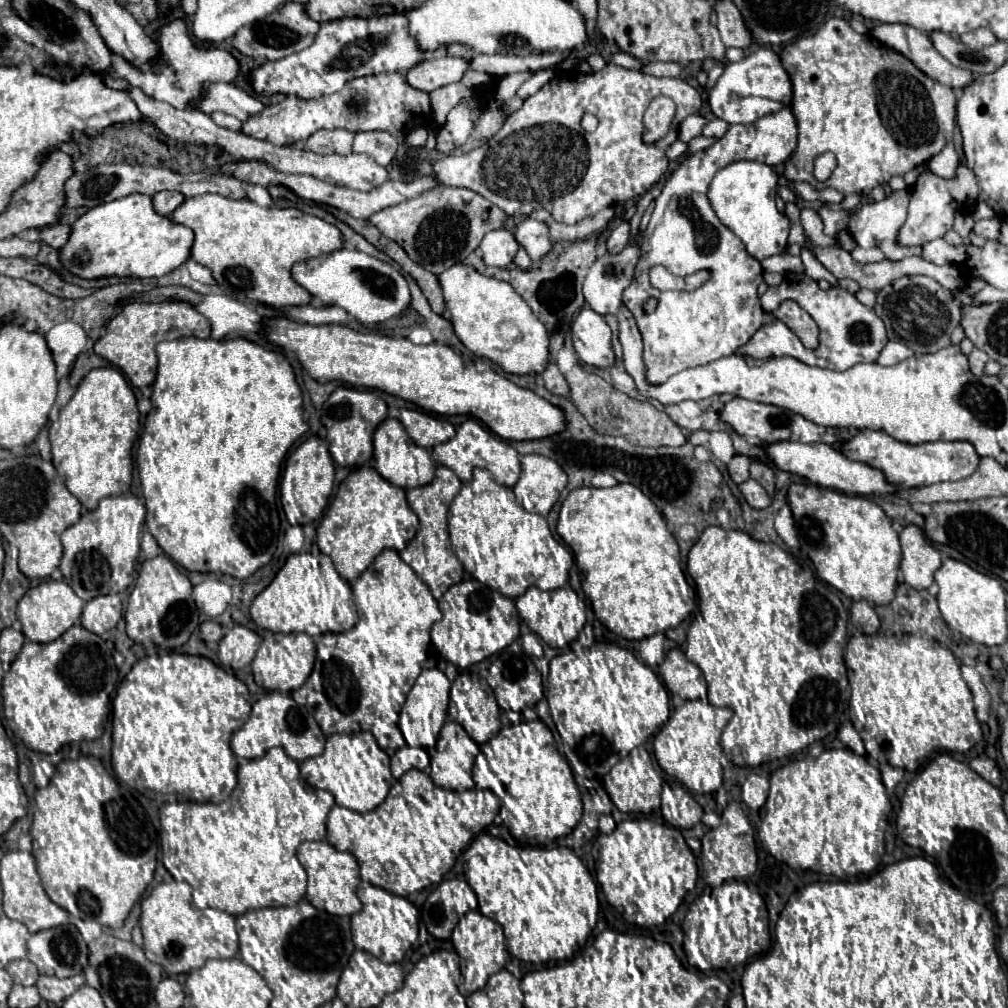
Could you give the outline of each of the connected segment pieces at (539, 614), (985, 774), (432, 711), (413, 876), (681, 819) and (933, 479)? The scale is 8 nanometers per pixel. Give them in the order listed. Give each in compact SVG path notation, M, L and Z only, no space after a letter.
M532 586L522 596L518 596L514 602L516 602L516 608L518 608L524 624L532 632L536 632L550 648L568 646L572 640L578 638L578 632L582 630L582 626L586 622L586 604L578 598L578 594L572 588L558 588L558 590L544 592L540 588Z
M978 756L978 758L974 758L974 760L970 762L970 768L972 768L974 772L978 772L978 774L980 774L984 780L988 780L990 784L1000 786L1000 770L998 770L998 766L996 766L994 760Z
M438 668L422 670L416 684L412 686L412 690L406 696L406 702L404 702L404 708L400 712L400 720L398 720L398 726L400 726L408 746L434 748L438 734L440 734L440 728L446 720L448 702L450 702L450 682L444 676L444 672Z
M410 770L402 778L394 782L386 800L374 808L372 812L354 812L344 806L334 806L328 814L328 842L338 848L346 850L356 856L360 864L360 876L364 882L370 882L378 888L394 892L398 896L408 896L412 892L424 890L432 884L442 882L444 874L454 866L456 858L462 850L488 826L492 824L494 816L500 810L500 798L490 790L466 790L454 792L444 790L432 782L432 778L422 770Z
M676 780L664 784L662 790L662 816L674 828L692 828L702 818L702 806L684 790Z
M860 430L858 436L854 436L852 440L848 440L842 446L842 452L850 460L866 462L872 468L882 470L886 474L888 482L892 482L894 486L904 488L904 490L930 486L930 484L946 482L946 480L962 480L966 476L972 476L980 464L980 456L970 442L940 440L940 442L912 446L912 444L894 440L884 432L870 432L870 430Z

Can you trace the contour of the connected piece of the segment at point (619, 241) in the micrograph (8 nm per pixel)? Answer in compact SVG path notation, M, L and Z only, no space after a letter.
M624 220L624 222L620 222L614 230L612 230L612 234L610 234L610 238L608 238L608 242L606 242L606 246L608 246L608 252L620 252L626 244L628 244L628 238L630 238L630 224Z

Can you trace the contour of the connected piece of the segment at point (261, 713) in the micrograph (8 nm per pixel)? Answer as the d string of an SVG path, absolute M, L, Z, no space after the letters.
M284 692L264 694L252 706L252 714L250 714L248 722L240 730L234 732L232 742L230 742L232 752L238 758L260 758L270 748L280 746L296 762L302 762L302 760L312 758L312 756L320 756L324 752L324 744L326 744L326 736L322 734L314 716L304 706L296 704L290 694L284 694Z

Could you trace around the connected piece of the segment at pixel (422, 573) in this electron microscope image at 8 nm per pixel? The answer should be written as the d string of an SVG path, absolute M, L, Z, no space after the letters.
M438 466L434 472L434 480L430 484L406 490L408 504L420 518L420 528L418 528L414 540L410 540L410 544L400 552L400 556L428 584L434 598L440 598L450 586L458 584L464 578L464 568L450 548L448 524L446 524L448 506L454 500L454 496L460 492L460 486L462 486L462 482L450 468Z

